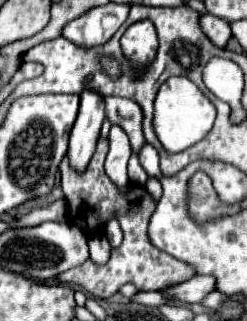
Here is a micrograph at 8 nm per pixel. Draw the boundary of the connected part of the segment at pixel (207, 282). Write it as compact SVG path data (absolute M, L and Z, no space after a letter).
M194 275L186 283L174 285L170 289L164 289L168 297L172 297L176 303L202 303L202 299L216 289L216 279L210 275Z

